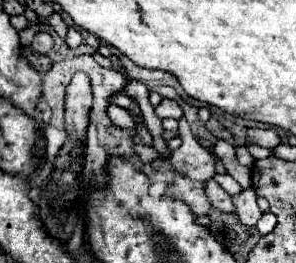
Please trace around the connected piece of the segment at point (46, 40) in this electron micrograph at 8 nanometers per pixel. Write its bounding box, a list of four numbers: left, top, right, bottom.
[30,32,54,54]

